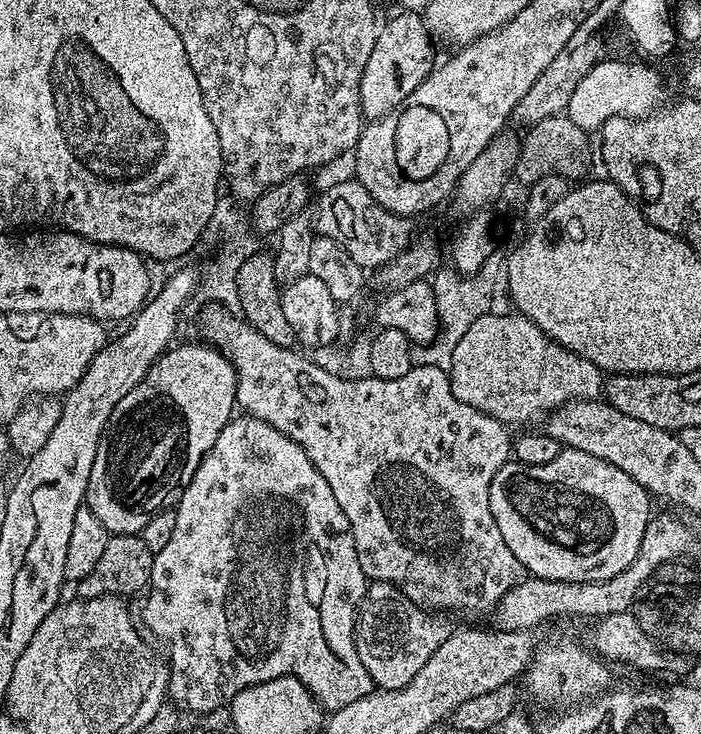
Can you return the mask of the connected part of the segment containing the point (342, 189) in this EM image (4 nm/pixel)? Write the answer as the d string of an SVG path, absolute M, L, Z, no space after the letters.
M355 178L340 180L332 184L324 193L319 193L320 209L314 212L314 228L326 238L334 238L366 270L376 270L390 263L398 254L413 243L413 221L407 216L392 213L377 202L364 186Z

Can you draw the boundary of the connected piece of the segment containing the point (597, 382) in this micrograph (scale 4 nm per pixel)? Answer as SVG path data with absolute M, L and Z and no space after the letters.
M489 314L478 318L470 330L454 346L452 351L452 367L447 369L450 386L454 390L454 398L458 402L466 402L466 406L474 406L474 410L482 410L482 414L493 416L505 426L524 424L527 420L539 421L548 413L556 411L563 404L571 404L573 400L594 400L605 391L606 376L590 358L582 358L561 344L557 344L539 328L533 320L519 314L512 316L495 316Z

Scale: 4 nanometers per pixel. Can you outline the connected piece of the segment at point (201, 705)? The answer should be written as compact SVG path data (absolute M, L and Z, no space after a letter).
M247 414L228 420L222 434L218 434L218 442L208 445L208 453L192 475L192 481L186 486L182 498L174 505L174 511L176 517L172 537L168 545L155 552L152 557L152 578L143 597L145 626L158 639L168 643L168 696L173 705L179 706L185 713L212 714L225 707L244 688L270 682L279 676L297 676L328 710L358 702L358 698L374 691L370 674L366 666L362 666L362 658L358 658L356 649L358 609L370 581L358 562L352 527L346 514L342 514L342 506L338 506L326 478L318 474L314 462L310 462L306 450L298 446L298 442L286 438L282 430L274 430L274 426Z

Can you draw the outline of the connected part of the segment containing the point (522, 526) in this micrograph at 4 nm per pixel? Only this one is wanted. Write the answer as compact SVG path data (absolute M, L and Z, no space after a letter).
M564 448L554 462L546 466L526 466L509 462L503 464L490 482L490 508L506 546L510 546L514 558L525 573L537 580L558 582L602 582L622 574L638 554L646 526L653 515L650 494L626 470L602 462L582 450Z

